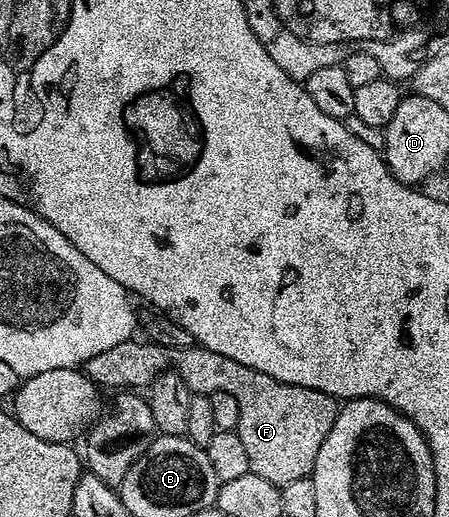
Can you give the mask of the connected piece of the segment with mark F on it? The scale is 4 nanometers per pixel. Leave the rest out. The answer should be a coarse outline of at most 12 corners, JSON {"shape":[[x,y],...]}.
{"shape":[[197,343],[92,355],[86,378],[138,391],[171,369],[240,403],[251,473],[313,474],[340,405]]}

